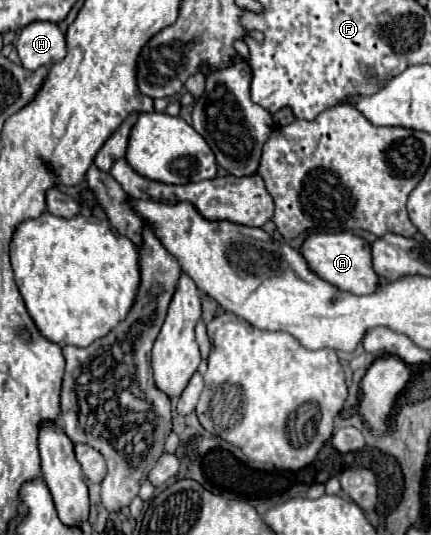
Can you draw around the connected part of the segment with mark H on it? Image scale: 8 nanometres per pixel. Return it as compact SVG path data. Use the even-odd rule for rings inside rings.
M35 21L19 33L17 55L21 65L29 71L41 65L53 65L67 55L65 35L55 23Z

